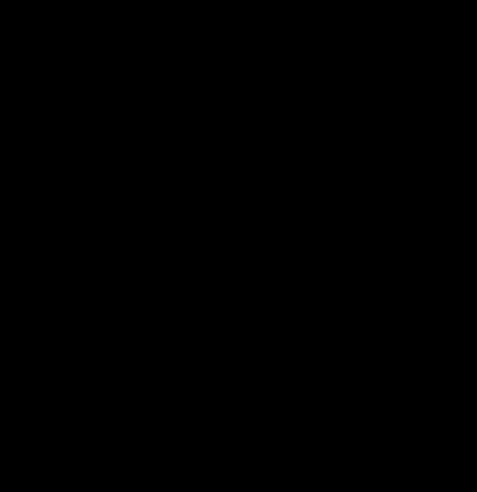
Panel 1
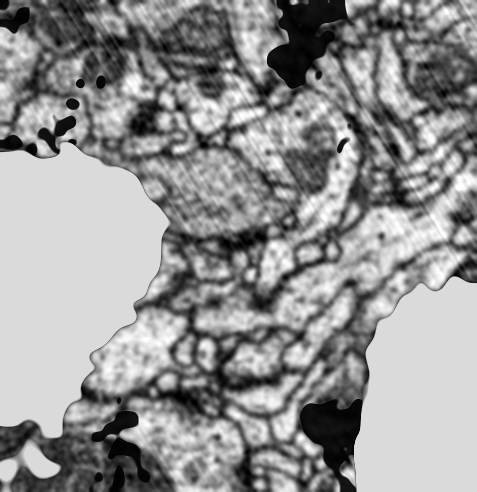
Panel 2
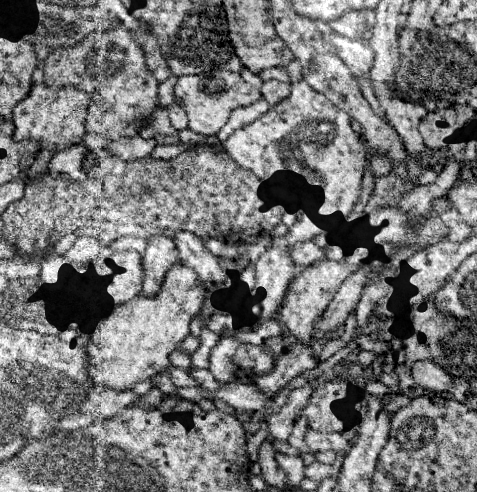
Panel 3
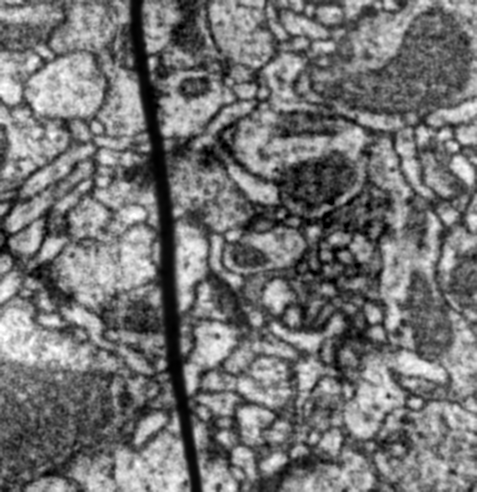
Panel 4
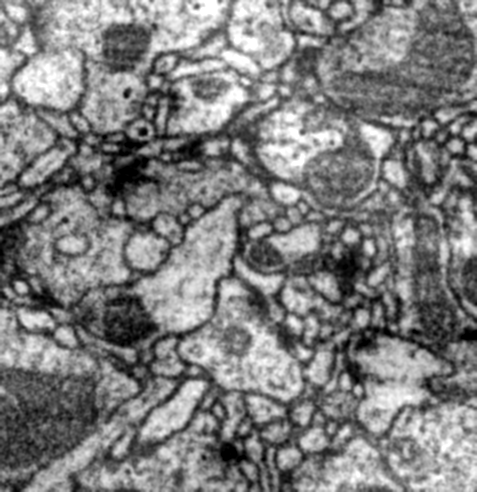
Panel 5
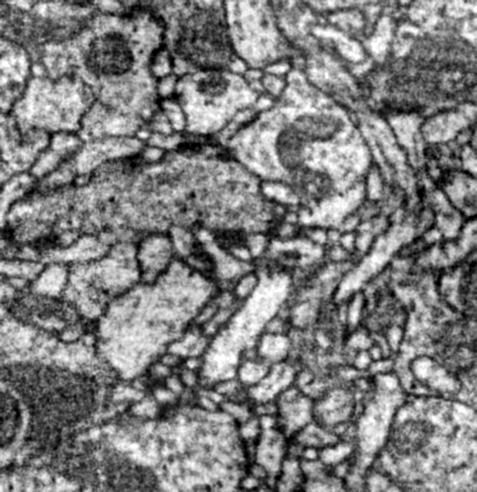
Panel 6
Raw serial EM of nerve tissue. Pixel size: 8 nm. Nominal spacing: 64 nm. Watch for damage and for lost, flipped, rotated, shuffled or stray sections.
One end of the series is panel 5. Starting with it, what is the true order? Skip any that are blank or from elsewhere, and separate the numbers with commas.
5, 4, 6, 3, 2

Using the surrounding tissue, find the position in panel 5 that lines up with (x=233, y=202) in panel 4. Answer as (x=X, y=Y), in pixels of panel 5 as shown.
(x=254, y=202)

